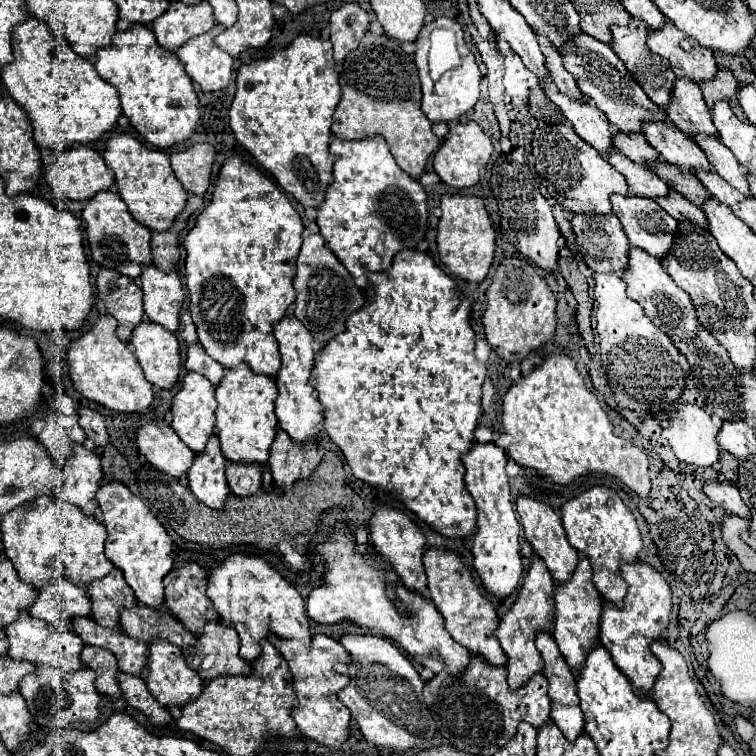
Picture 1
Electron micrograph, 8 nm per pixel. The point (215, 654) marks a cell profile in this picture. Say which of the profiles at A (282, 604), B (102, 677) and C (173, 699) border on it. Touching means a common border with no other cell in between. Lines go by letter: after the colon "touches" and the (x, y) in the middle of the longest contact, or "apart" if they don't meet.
A: touches (238, 640)
B: apart
C: touches (193, 669)

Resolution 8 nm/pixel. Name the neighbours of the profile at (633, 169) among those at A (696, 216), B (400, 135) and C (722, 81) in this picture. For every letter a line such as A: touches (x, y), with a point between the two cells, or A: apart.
A: touches (662, 195)
B: apart
C: apart

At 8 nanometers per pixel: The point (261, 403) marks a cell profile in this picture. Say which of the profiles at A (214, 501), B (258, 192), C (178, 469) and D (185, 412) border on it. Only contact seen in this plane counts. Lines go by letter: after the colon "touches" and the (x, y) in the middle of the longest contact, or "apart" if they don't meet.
A: touches (220, 448)
B: touches (251, 370)
C: apart
D: touches (215, 410)

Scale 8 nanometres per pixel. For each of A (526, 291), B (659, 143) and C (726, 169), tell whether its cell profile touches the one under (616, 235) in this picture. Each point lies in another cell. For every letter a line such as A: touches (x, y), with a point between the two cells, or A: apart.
A: apart
B: apart
C: apart

